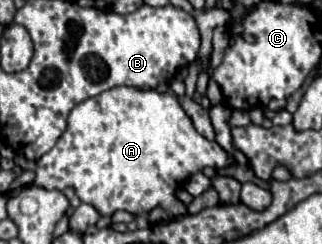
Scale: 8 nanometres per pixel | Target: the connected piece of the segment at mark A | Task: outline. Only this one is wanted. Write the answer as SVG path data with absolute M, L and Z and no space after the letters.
M121 85L103 91L101 95L95 95L87 101L81 101L71 109L65 133L59 137L55 147L37 161L37 177L33 185L59 191L63 191L65 187L73 187L77 197L83 203L95 207L101 215L111 215L119 209L133 215L143 215L155 207L163 207L163 211L171 219L181 219L183 215L187 215L187 207L177 199L175 191L185 183L189 175L209 165L211 153L207 145L217 145L217 141L207 141L195 131L193 121L183 111L179 99L173 93Z

